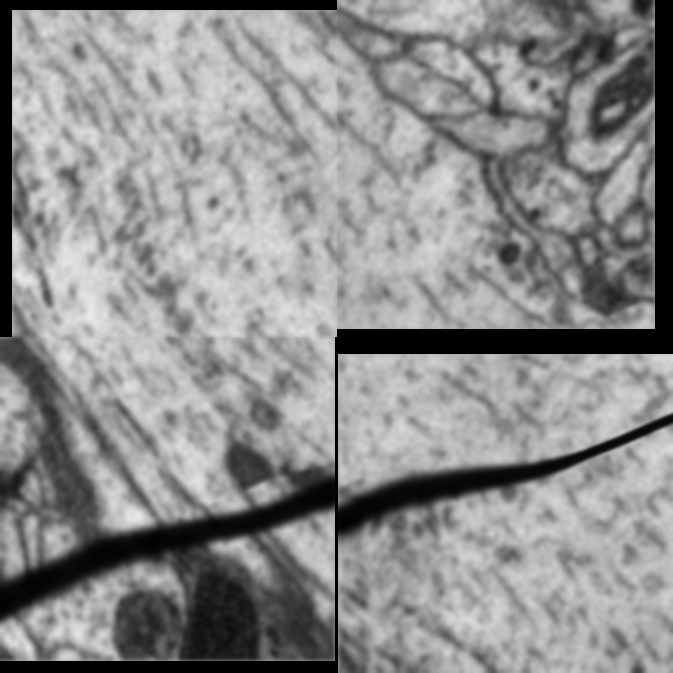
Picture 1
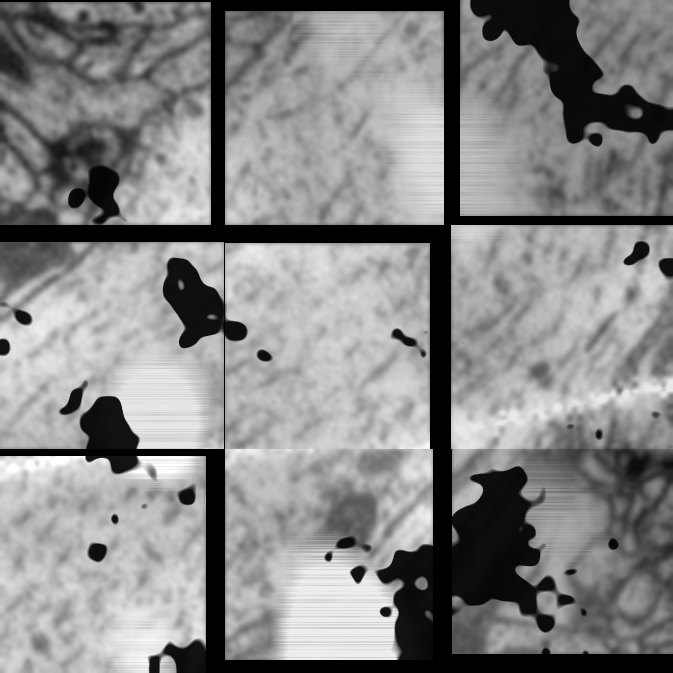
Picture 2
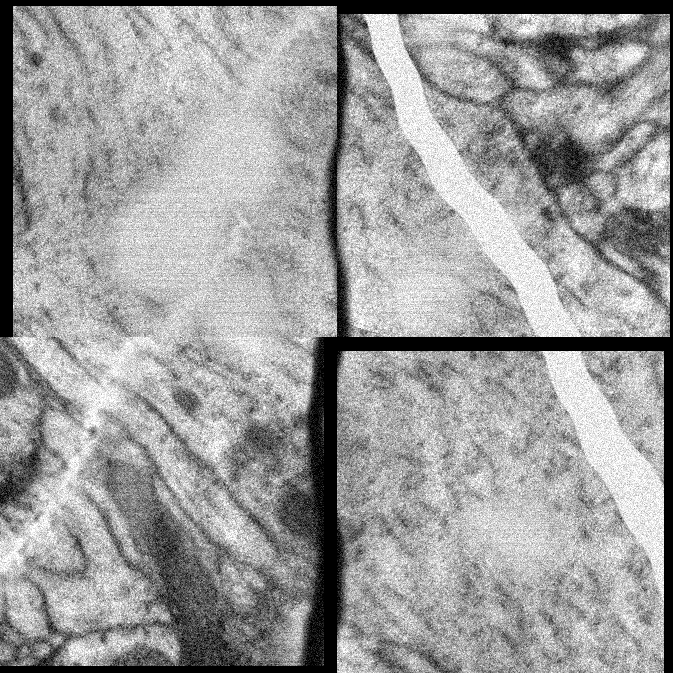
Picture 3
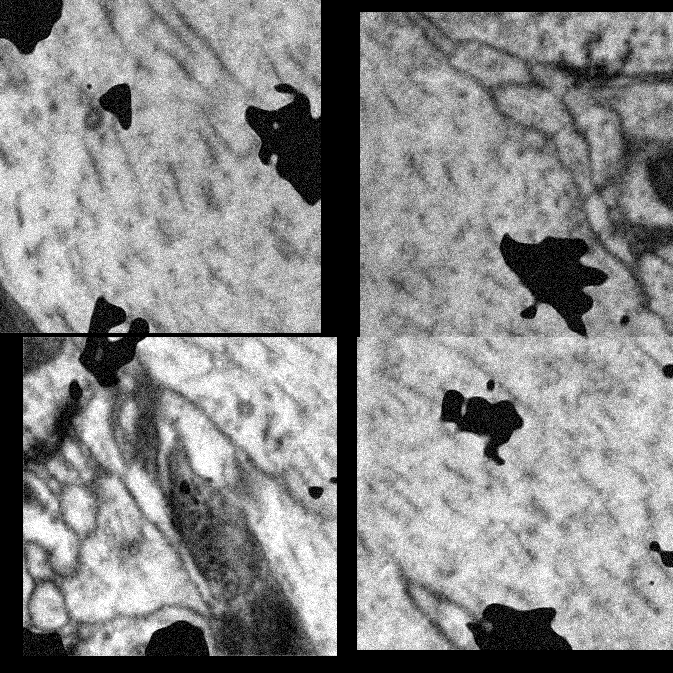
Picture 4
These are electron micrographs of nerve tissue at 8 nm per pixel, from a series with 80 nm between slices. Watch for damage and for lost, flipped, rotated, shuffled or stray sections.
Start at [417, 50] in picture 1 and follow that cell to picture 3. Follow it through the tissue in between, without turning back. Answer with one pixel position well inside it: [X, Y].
[523, 63]

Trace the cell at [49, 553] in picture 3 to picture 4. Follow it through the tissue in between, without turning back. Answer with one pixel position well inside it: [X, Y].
[79, 507]

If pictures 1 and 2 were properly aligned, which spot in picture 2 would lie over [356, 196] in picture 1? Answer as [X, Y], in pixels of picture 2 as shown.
[283, 213]

